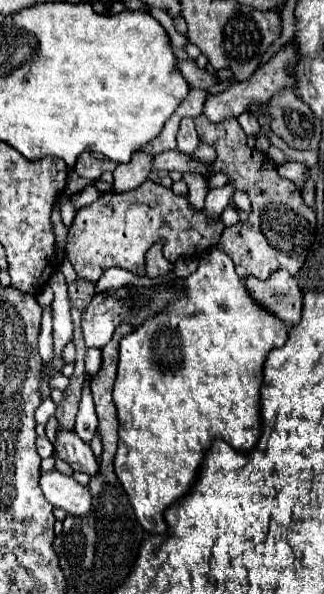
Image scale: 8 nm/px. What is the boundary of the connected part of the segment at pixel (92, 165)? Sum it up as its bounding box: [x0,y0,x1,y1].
[74,153,116,181]

